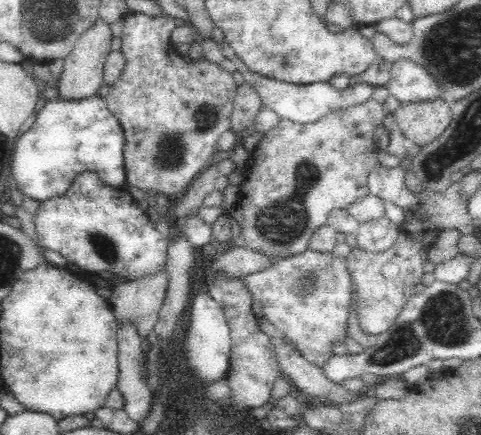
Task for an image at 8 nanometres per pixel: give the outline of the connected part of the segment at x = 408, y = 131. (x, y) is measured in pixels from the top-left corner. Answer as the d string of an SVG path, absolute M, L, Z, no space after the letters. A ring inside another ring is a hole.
M442 100L406 102L393 112L398 127L412 145L432 144L451 124L451 106Z

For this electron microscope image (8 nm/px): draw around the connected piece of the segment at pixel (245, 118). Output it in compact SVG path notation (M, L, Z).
M247 83L240 85L230 116L231 131L236 134L242 133L244 129L249 129L262 106L261 97L252 85Z

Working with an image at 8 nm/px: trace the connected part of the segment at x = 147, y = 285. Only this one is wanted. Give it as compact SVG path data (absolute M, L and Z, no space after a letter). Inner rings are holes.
M166 269L143 274L140 278L127 281L120 280L111 288L111 296L108 299L114 317L116 317L116 322L120 324L130 321L130 323L134 323L138 327L142 337L147 336L158 320L159 312L166 296L166 290L168 290L168 280L170 280L170 273Z

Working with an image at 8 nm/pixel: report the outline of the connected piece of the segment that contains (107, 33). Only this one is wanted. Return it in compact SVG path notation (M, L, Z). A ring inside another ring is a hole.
M99 19L88 30L85 30L73 46L64 63L64 71L57 83L59 97L65 100L82 100L96 96L99 89L104 85L103 71L106 58L110 54L112 44L112 29L110 23Z

